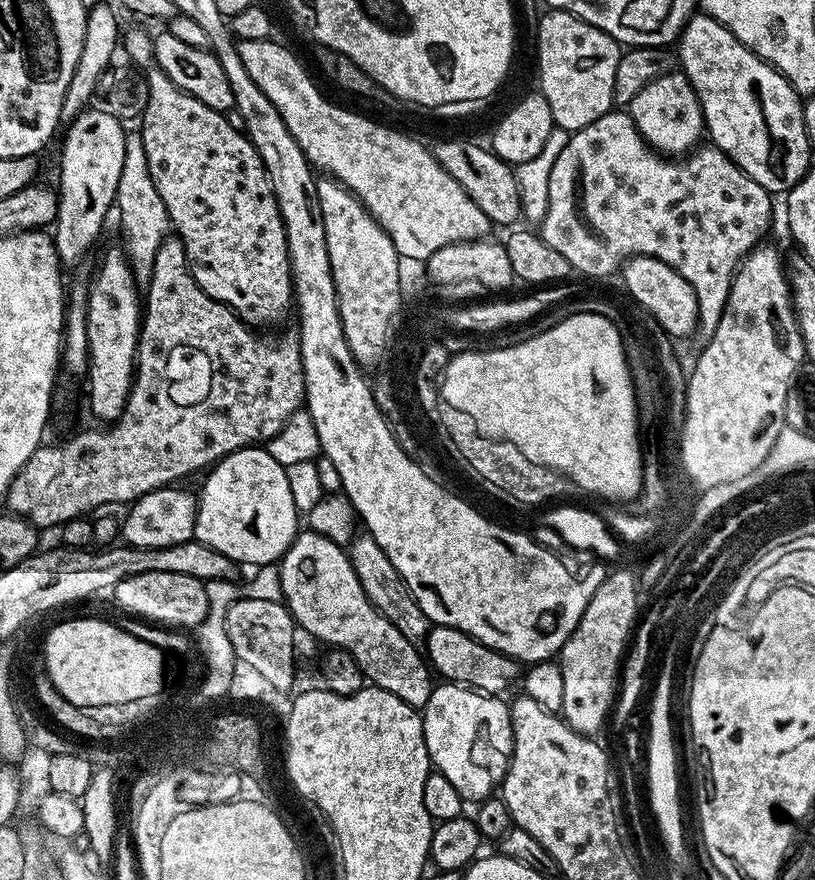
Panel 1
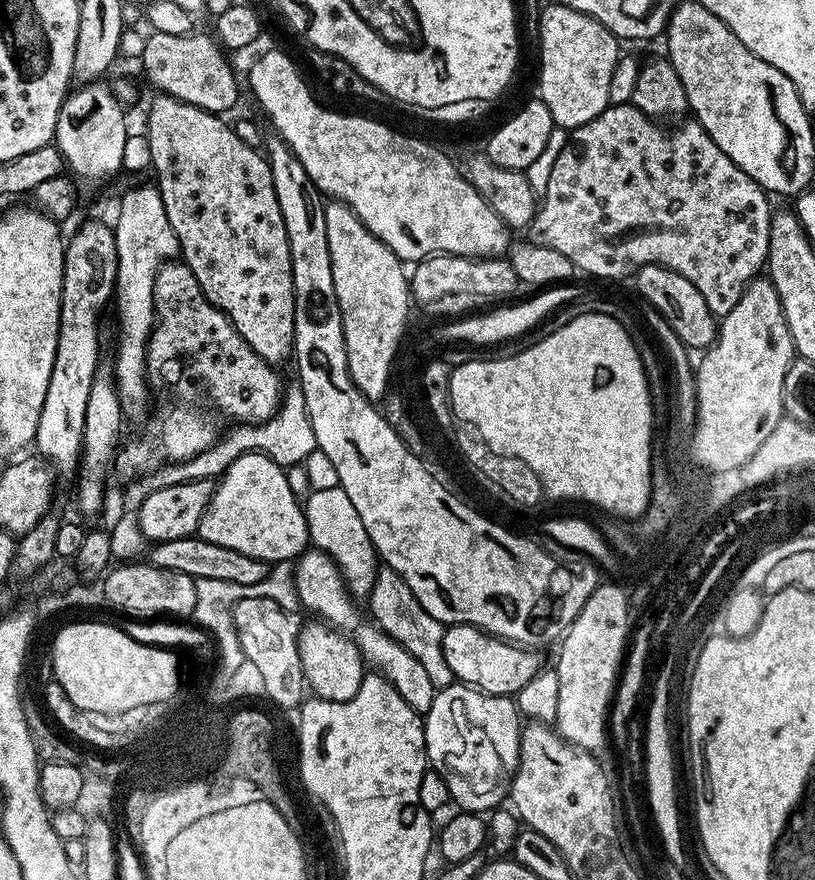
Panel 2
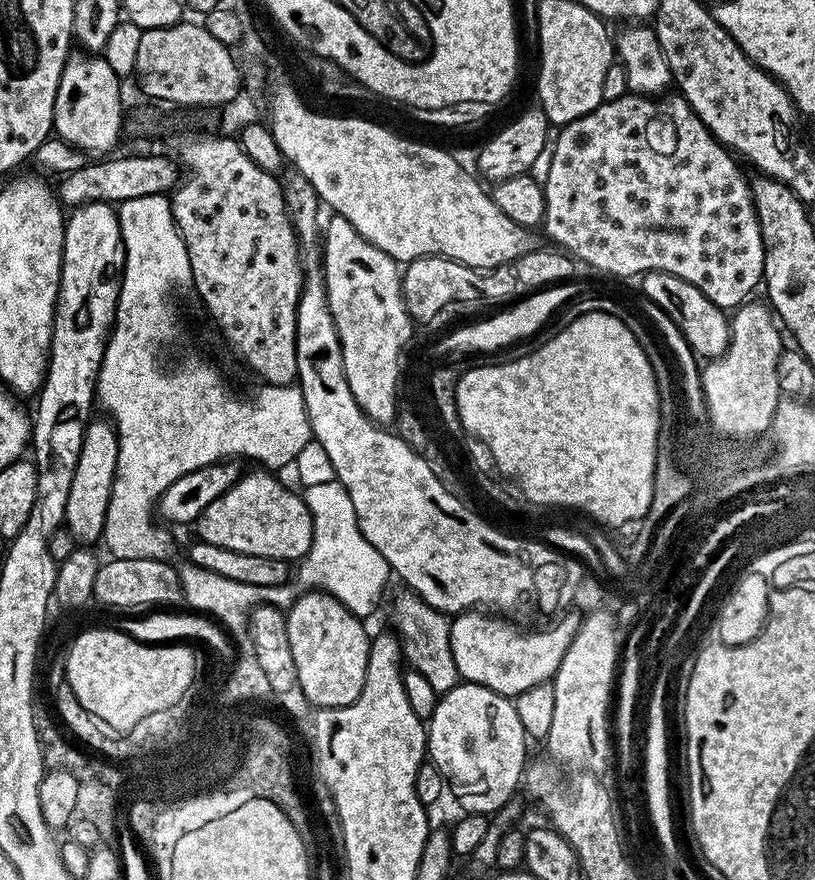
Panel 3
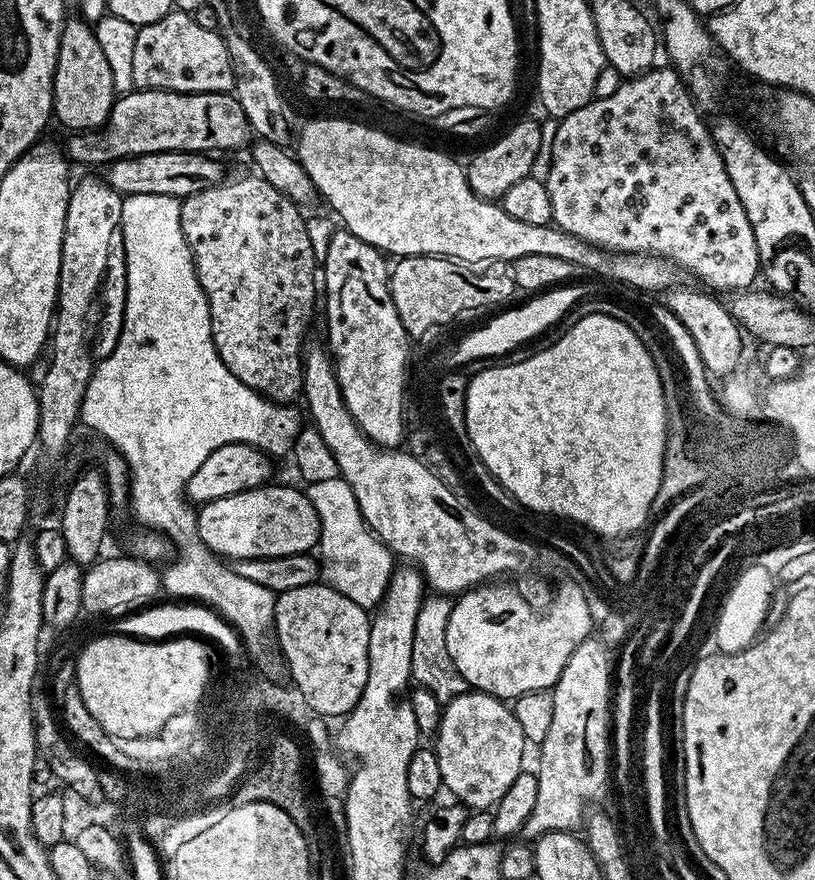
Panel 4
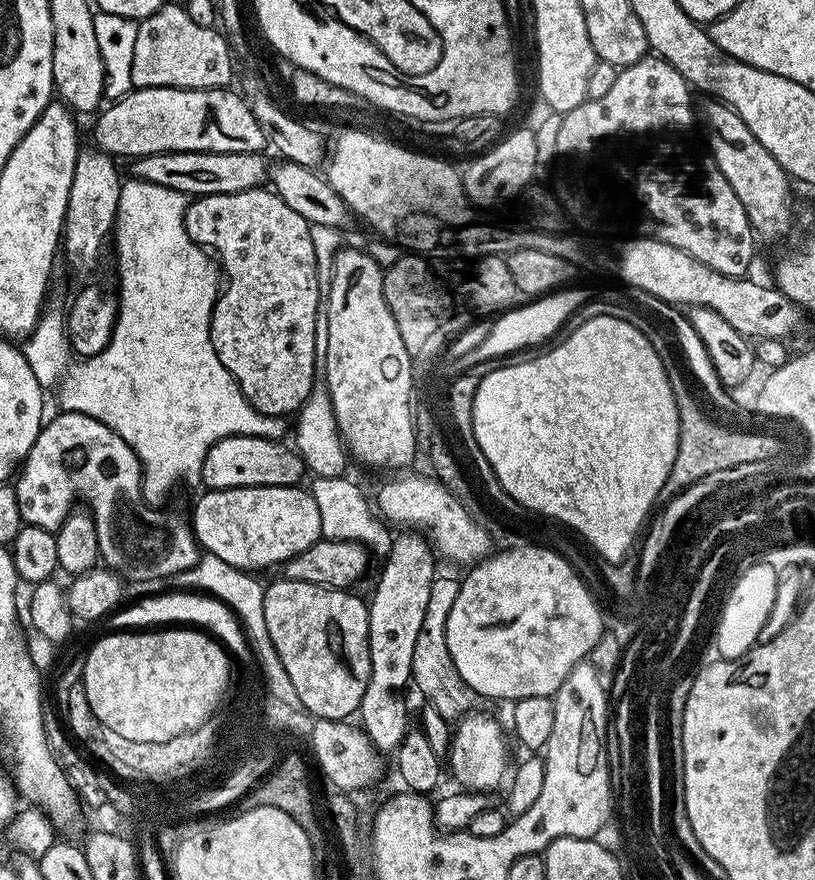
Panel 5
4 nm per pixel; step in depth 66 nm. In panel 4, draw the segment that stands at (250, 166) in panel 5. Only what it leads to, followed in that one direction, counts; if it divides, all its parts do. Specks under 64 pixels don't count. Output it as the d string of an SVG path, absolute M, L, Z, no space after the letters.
M155 152L114 160L106 168L108 184L121 196L166 194L183 198L221 183L219 159L199 152Z

